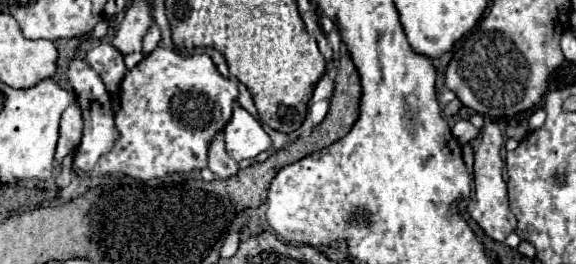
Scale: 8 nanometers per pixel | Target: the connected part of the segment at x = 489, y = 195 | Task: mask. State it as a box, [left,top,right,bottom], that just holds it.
[470,123,516,241]

